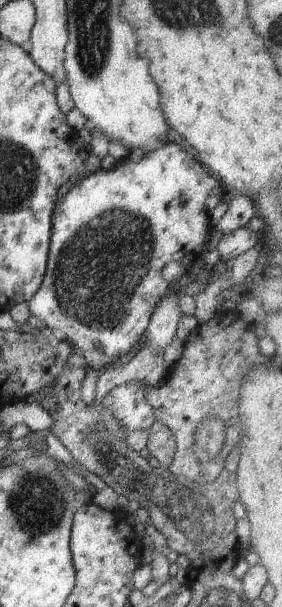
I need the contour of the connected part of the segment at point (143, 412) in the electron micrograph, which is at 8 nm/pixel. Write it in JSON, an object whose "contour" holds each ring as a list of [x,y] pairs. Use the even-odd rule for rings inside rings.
{"contour":[[[134,380],[111,389],[102,399],[103,404],[127,427],[127,431],[149,430],[155,421],[152,406],[147,402],[147,389],[141,384],[142,381]]]}

